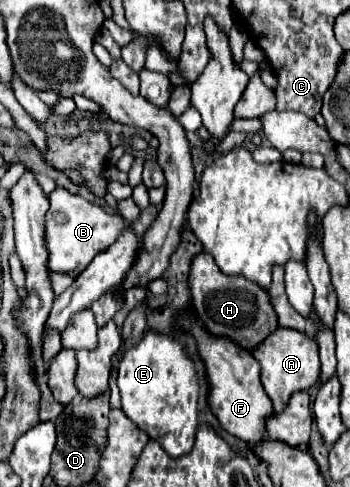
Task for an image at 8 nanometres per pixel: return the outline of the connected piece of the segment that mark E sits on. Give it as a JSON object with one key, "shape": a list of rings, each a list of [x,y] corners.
{"shape":[[[145,330],[143,338],[125,352],[119,364],[117,384],[121,390],[123,412],[153,440],[157,440],[169,456],[179,458],[191,452],[199,426],[199,382],[197,366],[187,354],[185,344],[181,344],[175,336]]]}

